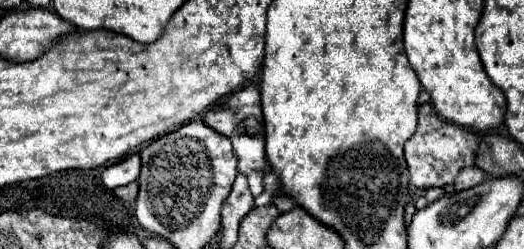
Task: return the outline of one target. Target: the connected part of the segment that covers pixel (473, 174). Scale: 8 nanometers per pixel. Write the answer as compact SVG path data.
M469 166L467 170L461 170L459 172L459 178L455 178L455 192L461 192L461 190L469 190L477 184L481 184L485 180L485 174L483 170L479 170L477 166Z

